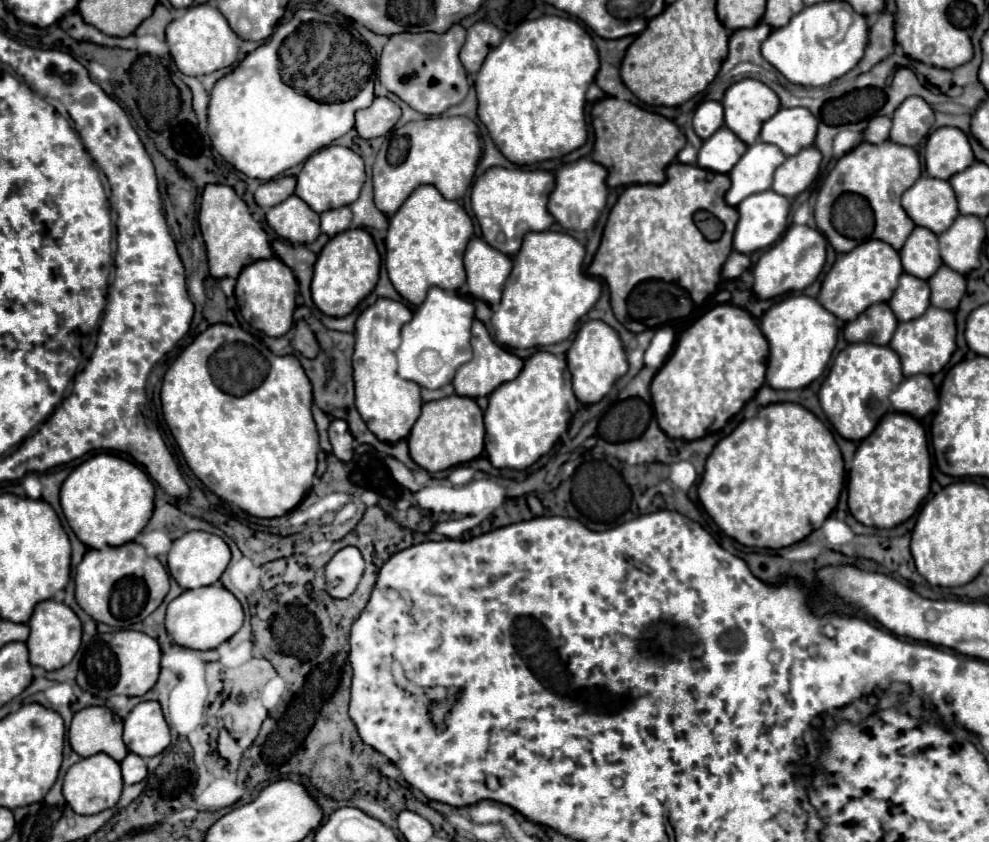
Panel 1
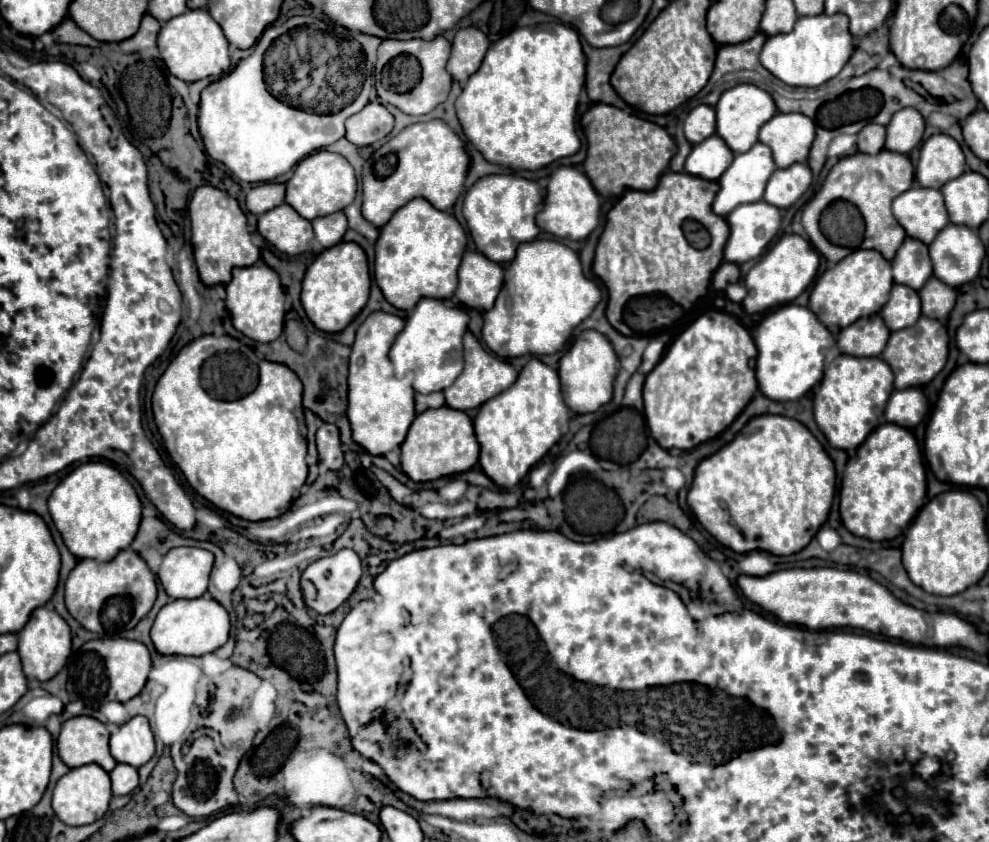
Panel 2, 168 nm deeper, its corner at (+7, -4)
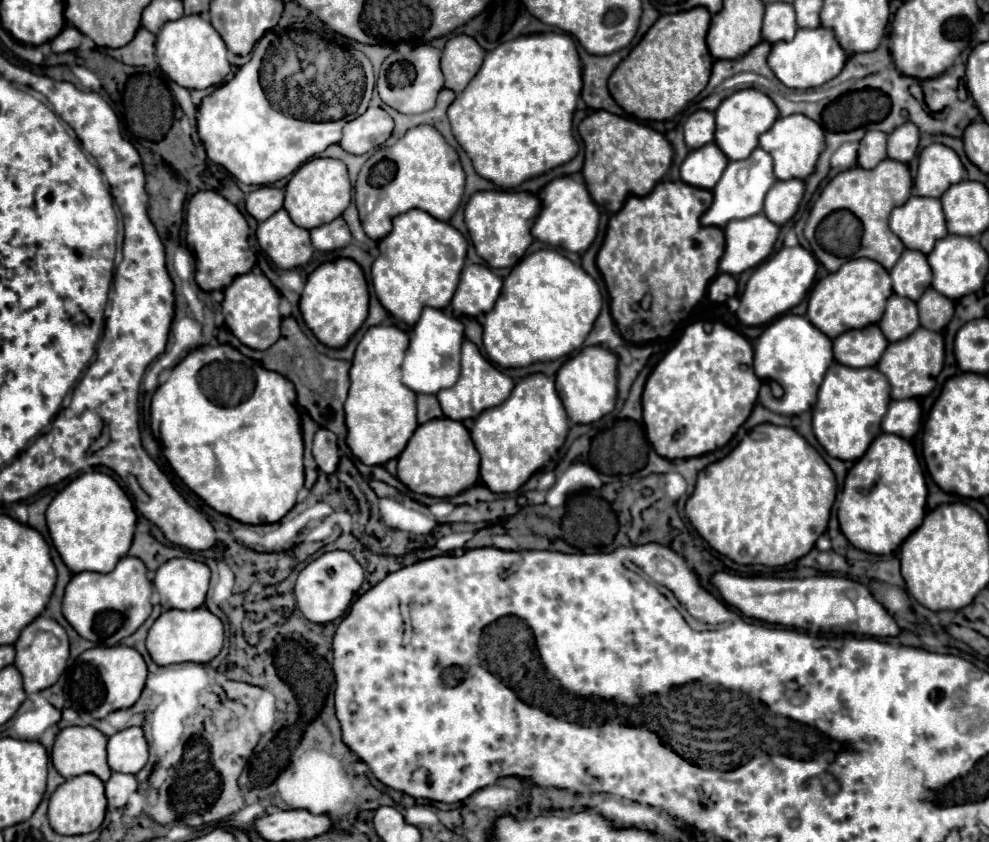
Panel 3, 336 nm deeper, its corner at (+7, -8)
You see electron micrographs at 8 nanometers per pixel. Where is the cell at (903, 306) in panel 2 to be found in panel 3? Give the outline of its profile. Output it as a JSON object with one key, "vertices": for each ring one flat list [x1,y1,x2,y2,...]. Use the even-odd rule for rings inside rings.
{"vertices":[[892,294,888,298,884,316,880,320,880,330,884,332,884,336,890,342,896,342,896,340,910,336,918,326,920,326,920,322,918,322,916,304,908,298]]}

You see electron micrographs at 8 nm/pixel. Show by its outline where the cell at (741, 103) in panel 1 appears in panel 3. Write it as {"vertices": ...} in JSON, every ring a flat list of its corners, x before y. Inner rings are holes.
{"vertices":[[748,88,748,90,738,90,726,100,722,100,714,116,716,116,714,142,718,144,718,148,726,154,728,160,746,160,758,146,758,136,764,134,778,118,778,108,764,92]]}

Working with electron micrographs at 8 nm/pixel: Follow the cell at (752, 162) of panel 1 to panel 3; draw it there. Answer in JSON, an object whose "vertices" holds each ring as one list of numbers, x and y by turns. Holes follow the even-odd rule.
{"vertices":[[756,148,750,154,750,158,746,158,746,160,730,162,728,168,724,170,722,178,714,186,714,190,712,190,714,202,706,210,706,214,700,218,700,222,704,226,724,228,730,220,740,220,740,218,760,214,762,204,764,204,764,196,774,182,776,182,776,176,774,176,774,170,772,170,772,156,768,156,768,152,764,152,762,148]]}

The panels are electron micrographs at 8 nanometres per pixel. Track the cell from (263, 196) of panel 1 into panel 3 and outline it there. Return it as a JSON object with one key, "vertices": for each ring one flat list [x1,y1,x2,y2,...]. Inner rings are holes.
{"vertices":[[262,186,246,196,246,212,258,222,262,222,274,212,278,212,282,208,282,202,284,202,284,190]]}

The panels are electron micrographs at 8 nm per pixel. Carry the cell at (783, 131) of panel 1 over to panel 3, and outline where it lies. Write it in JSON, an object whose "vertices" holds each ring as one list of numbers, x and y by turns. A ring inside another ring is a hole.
{"vertices":[[792,114,786,118,778,118,768,132,760,136,760,148,764,148,774,158,774,172,778,180,790,178,806,178,812,174,820,152,824,150,824,130,810,118,802,114]]}

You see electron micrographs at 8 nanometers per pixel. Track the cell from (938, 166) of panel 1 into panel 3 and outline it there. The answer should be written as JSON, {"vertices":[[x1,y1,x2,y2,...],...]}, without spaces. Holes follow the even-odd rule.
{"vertices":[[930,144,920,152,914,194,940,198,952,184,960,182,962,176,964,166,958,154,944,144]]}

